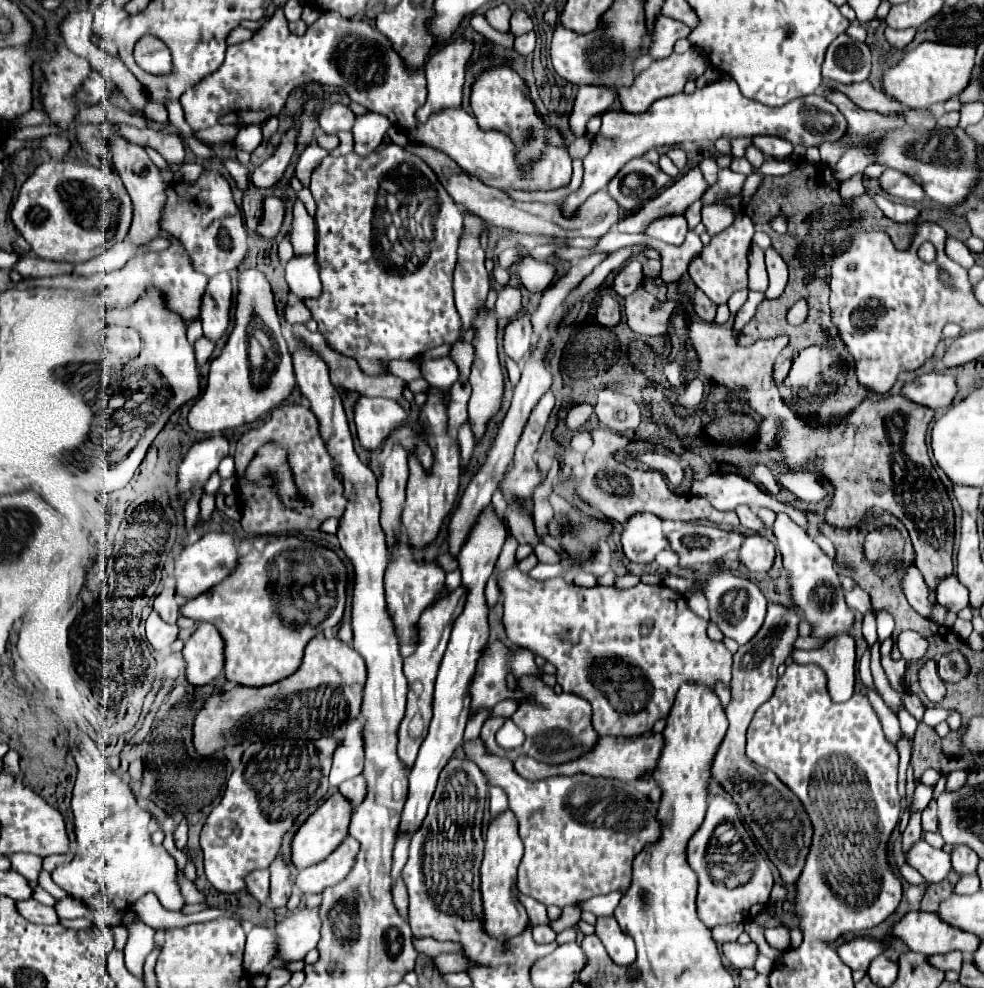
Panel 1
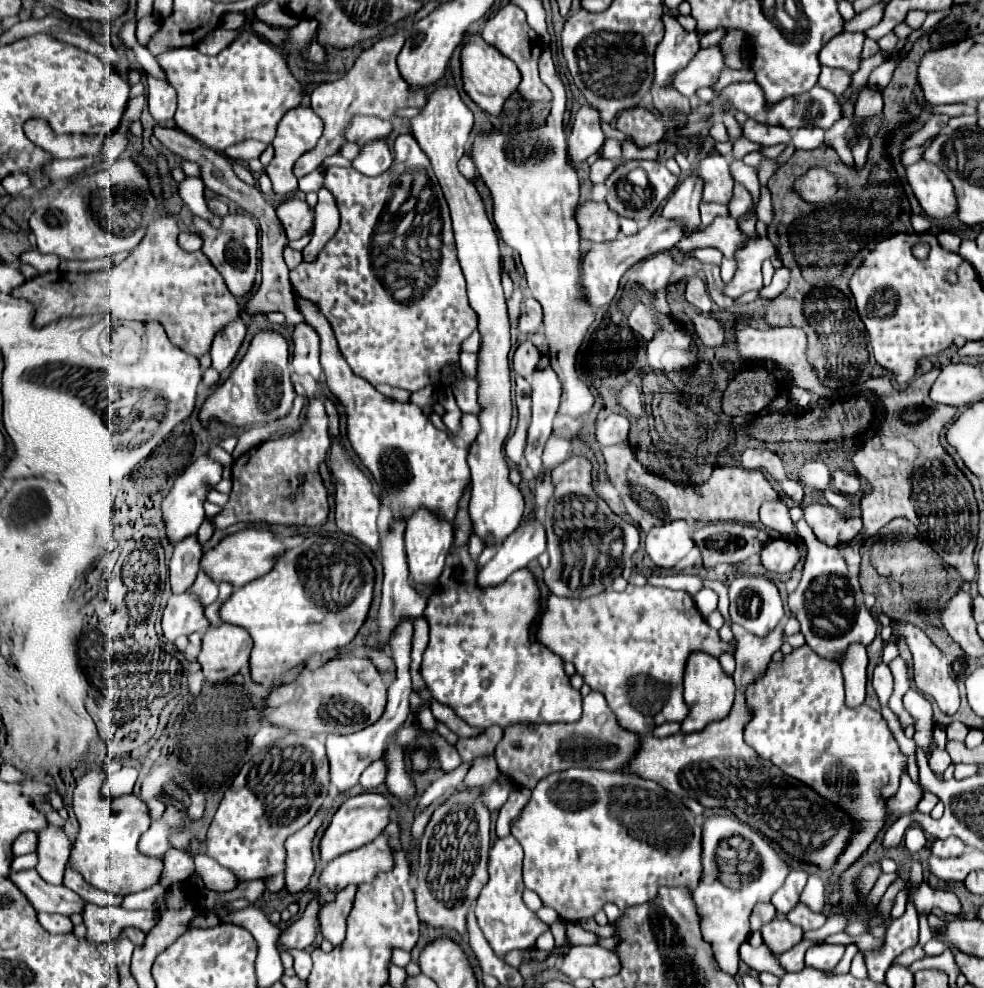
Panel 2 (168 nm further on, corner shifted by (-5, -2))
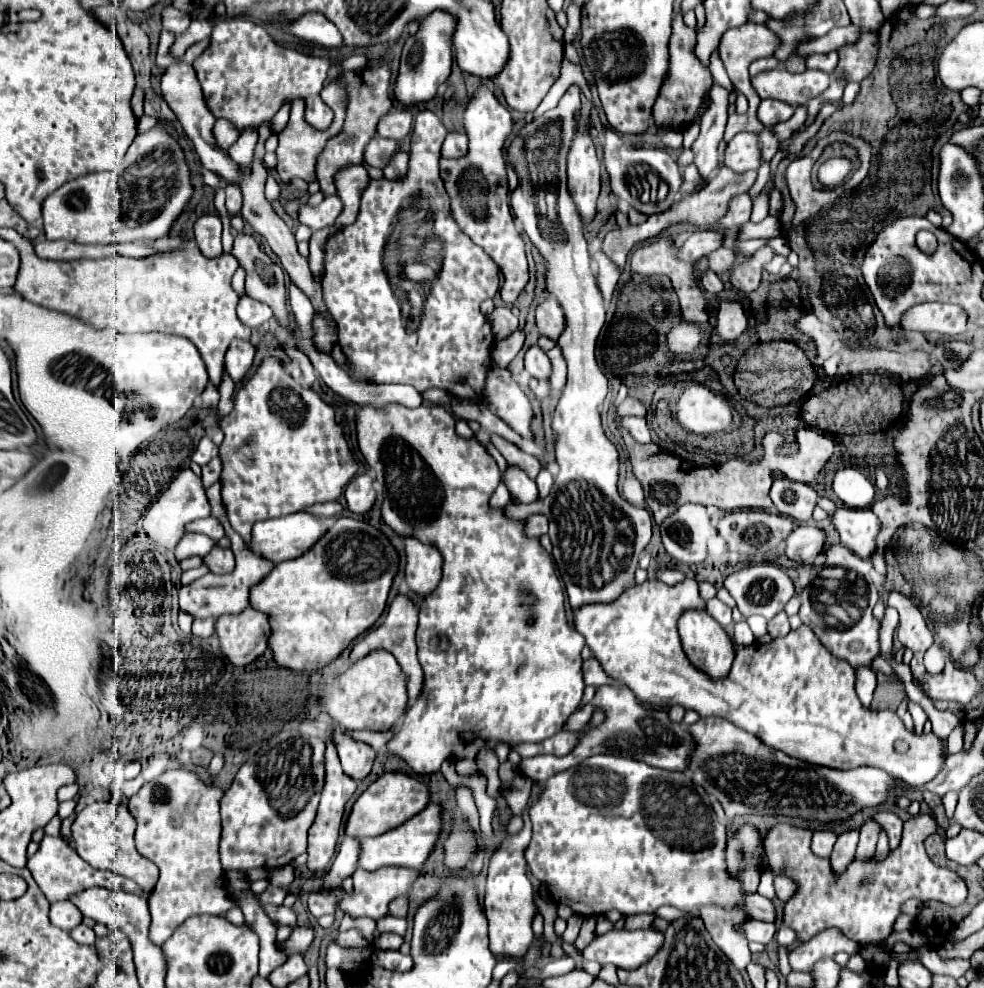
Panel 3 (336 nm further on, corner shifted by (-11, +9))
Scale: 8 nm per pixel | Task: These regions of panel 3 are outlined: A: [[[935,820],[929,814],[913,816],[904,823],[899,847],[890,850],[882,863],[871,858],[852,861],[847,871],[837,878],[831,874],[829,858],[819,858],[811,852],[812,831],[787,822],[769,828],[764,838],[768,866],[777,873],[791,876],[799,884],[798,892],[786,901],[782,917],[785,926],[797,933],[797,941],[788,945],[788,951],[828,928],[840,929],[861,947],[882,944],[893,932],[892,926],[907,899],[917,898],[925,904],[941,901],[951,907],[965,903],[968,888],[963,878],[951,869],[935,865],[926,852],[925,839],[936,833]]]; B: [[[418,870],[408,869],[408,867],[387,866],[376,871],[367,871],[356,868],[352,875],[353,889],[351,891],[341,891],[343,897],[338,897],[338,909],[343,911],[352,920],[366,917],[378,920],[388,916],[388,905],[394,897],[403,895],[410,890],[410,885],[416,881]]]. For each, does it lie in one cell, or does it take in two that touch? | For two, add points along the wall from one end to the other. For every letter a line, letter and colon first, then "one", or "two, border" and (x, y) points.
A: one
B: one

